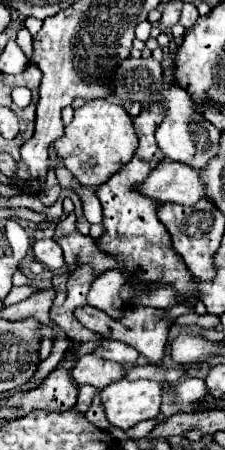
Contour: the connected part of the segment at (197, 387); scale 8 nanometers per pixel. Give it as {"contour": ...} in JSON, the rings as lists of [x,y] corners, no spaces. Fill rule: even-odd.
{"contour":[[[190,378],[190,380],[184,380],[182,384],[174,384],[172,390],[176,394],[180,410],[186,412],[186,414],[192,412],[194,402],[198,402],[198,400],[202,400],[202,398],[208,396],[204,380],[198,380],[198,378]]]}

